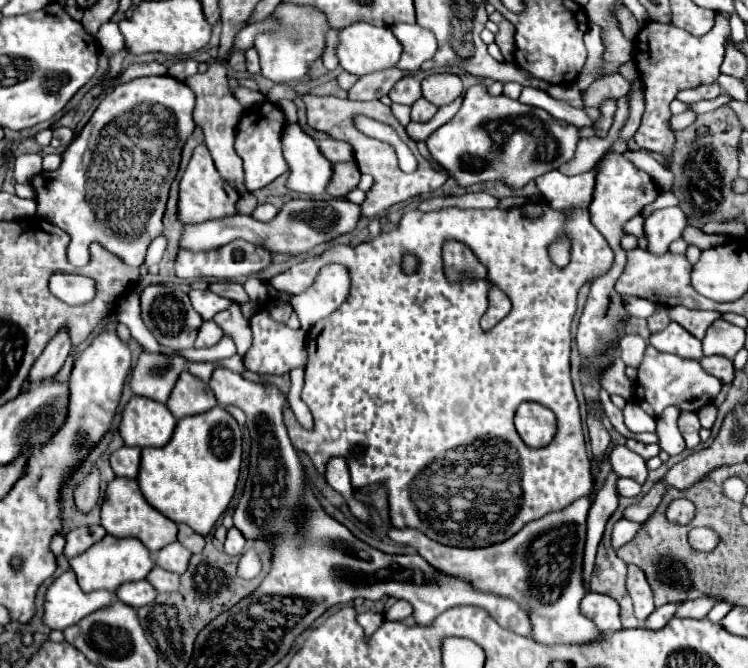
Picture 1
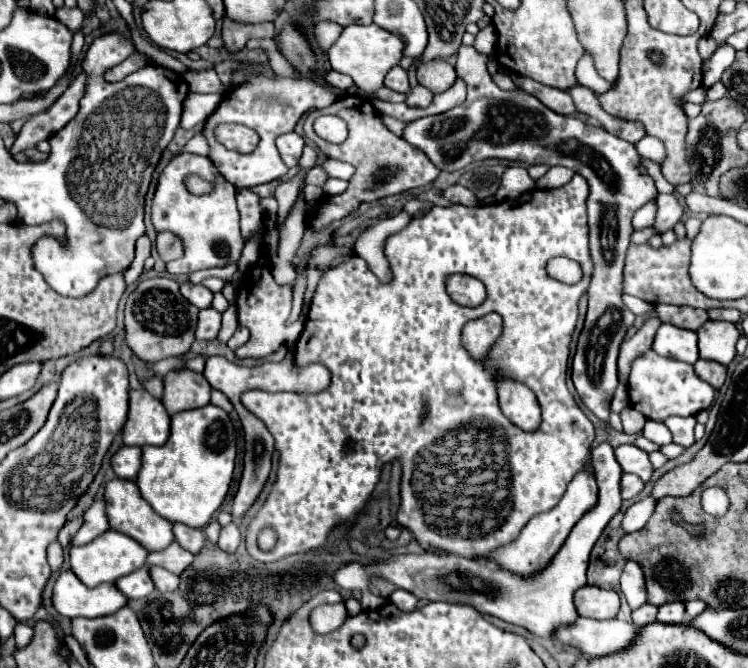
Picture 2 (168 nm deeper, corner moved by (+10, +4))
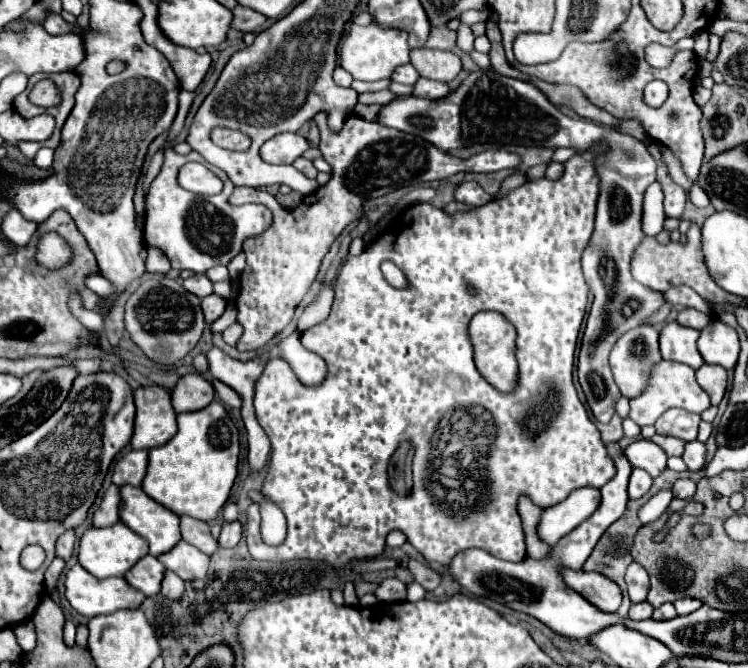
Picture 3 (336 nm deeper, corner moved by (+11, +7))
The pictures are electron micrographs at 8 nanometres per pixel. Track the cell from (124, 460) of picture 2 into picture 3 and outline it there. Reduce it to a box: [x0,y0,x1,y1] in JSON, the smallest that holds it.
[113,449,147,485]

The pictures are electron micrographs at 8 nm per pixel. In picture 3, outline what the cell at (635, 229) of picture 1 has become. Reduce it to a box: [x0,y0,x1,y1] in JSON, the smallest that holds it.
[643,181,665,237]

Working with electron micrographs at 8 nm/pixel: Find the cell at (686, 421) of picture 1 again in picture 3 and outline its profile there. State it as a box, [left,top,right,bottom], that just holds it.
[655,409,699,441]

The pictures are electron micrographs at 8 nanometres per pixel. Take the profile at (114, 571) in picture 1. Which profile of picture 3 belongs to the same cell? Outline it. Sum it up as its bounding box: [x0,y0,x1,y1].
[79,521,147,579]

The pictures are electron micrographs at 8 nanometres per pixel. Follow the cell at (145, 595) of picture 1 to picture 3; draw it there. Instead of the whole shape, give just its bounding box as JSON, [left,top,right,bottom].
[125,555,165,595]

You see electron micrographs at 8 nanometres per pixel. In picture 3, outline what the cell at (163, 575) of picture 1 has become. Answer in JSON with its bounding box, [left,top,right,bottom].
[161,571,183,599]

